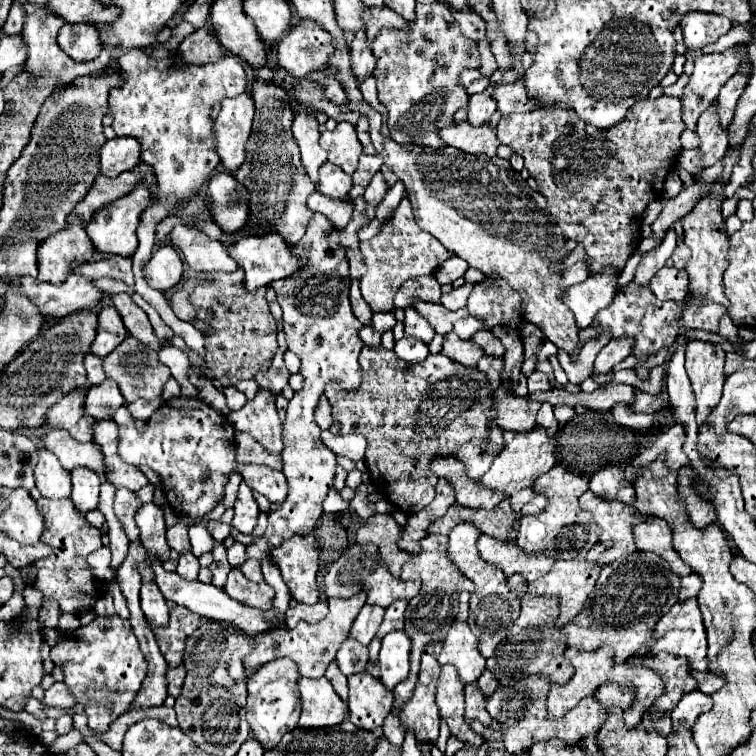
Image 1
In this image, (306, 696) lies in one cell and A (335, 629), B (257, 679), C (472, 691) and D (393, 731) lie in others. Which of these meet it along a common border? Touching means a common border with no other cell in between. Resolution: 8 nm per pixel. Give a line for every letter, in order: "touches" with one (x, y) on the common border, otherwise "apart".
A: touches (312, 677)
B: touches (300, 701)
C: apart
D: apart

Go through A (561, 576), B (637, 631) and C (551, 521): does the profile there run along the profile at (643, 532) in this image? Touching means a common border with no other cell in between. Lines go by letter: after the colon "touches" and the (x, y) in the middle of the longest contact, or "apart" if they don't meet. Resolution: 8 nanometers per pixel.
A: apart
B: touches (664, 560)
C: apart

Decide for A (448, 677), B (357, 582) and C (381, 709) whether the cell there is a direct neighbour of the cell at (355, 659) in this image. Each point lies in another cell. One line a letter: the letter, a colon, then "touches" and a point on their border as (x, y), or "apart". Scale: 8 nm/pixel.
A: apart
B: apart
C: touches (355, 673)

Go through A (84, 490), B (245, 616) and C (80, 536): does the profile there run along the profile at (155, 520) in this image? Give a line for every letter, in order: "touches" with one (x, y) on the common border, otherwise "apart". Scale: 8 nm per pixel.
A: apart
B: touches (156, 557)
C: apart

